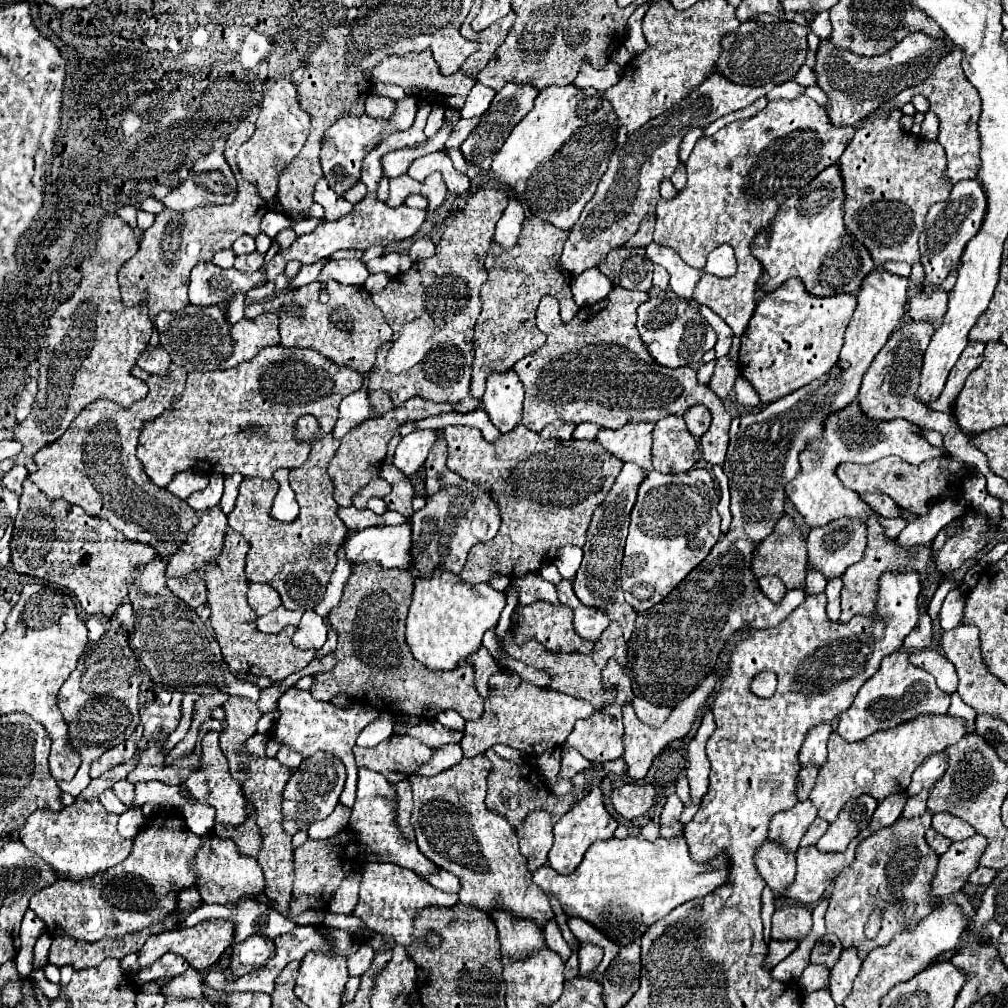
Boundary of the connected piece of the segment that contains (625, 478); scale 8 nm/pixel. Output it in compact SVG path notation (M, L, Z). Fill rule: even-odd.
M623 463L623 469L611 487L611 493L607 493L603 505L599 505L591 517L583 551L575 545L565 545L557 551L555 561L553 561L563 578L573 579L575 576L573 591L583 605L601 607L601 609L605 609L605 613L609 615L611 621L623 623L625 639L631 637L637 613L623 599L623 593L619 587L619 567L621 567L621 559L623 559L623 547L625 547L625 539L627 539L631 509L637 501L637 489L643 479L645 479L645 471L639 465ZM579 563L581 563L581 567L579 567Z

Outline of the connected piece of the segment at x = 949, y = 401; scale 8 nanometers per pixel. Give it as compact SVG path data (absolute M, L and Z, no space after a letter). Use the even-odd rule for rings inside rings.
M981 341L969 343L969 347L961 353L959 361L957 361L955 367L951 369L949 379L947 379L947 385L945 385L941 397L939 397L935 403L929 405L931 409L939 409L939 411L943 411L943 413L951 413L951 411L953 411L953 405L955 405L955 401L957 401L961 389L963 389L965 379L967 379L969 373L971 373L973 369L977 369L977 367L981 365L981 361L983 361L983 349L985 349L985 343L981 343Z

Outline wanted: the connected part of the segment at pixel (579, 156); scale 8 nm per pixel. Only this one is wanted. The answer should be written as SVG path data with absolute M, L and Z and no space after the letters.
M575 85L545 87L537 95L533 109L517 123L499 153L493 157L491 171L499 181L511 187L511 191L527 205L533 215L549 221L563 231L571 231L571 227L579 219L581 209L593 197L599 177L607 169L609 155L617 145L617 129L617 115L613 113L611 103L601 91L579 89Z

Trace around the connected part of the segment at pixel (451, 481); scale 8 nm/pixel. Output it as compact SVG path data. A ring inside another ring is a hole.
M437 431L437 441L431 447L431 453L425 461L425 469L427 469L427 495L433 495L435 489L439 489L441 485L455 485L455 483L463 483L461 477L457 477L455 473L451 473L445 467L447 461L447 443L443 437L443 431Z

